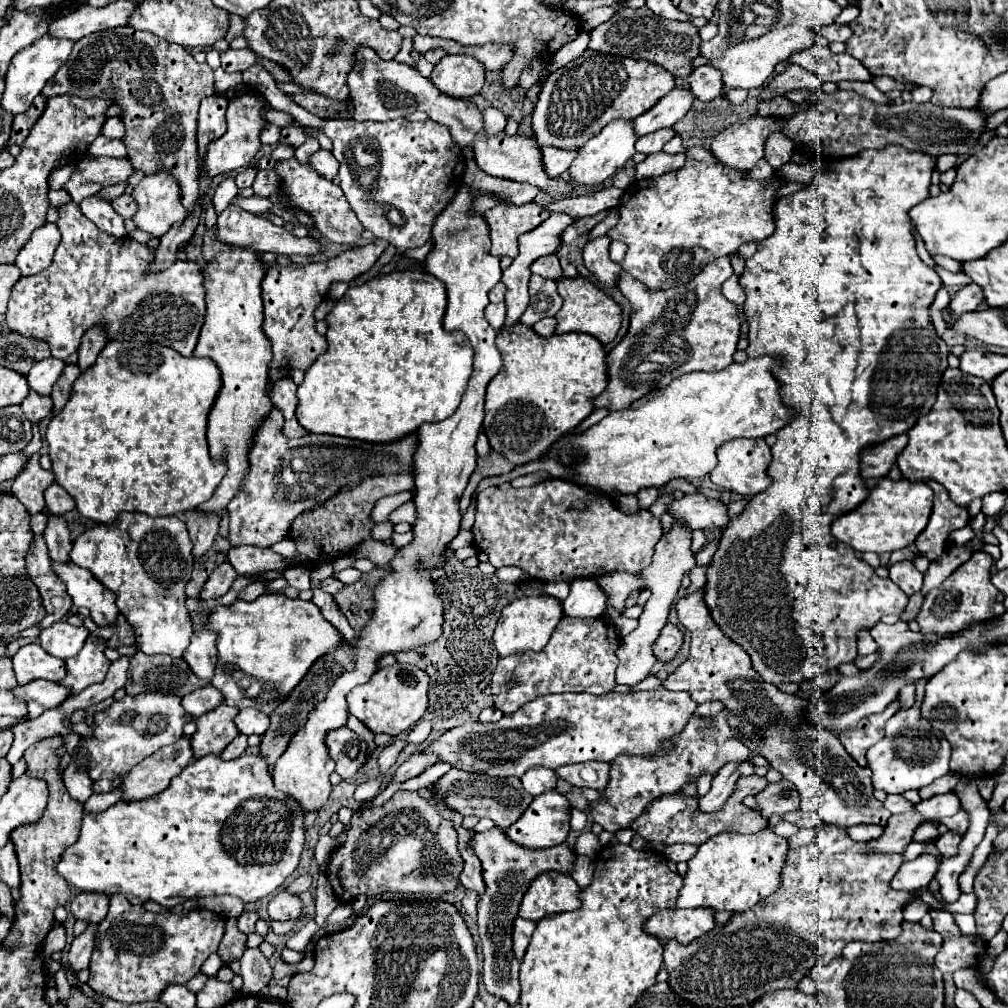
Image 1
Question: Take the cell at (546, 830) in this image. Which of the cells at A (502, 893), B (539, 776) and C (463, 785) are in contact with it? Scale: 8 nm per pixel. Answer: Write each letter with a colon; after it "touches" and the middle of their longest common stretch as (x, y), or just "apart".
A: touches (530, 848)
B: touches (544, 792)
C: touches (522, 814)

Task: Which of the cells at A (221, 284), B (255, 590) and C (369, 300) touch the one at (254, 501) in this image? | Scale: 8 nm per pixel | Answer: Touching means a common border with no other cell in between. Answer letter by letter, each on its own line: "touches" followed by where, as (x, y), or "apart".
A: touches (247, 459)
B: apart
C: touches (361, 440)

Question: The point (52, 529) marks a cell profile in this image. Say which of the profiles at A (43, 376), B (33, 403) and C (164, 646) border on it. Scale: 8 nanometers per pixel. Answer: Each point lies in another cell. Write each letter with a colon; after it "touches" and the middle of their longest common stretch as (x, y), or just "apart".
A: apart
B: apart
C: touches (70, 551)

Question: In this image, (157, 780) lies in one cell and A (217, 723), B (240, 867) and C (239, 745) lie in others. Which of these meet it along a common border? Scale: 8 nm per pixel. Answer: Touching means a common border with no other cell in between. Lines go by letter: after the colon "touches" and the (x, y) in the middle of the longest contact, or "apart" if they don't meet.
A: touches (191, 748)
B: touches (163, 790)
C: apart

